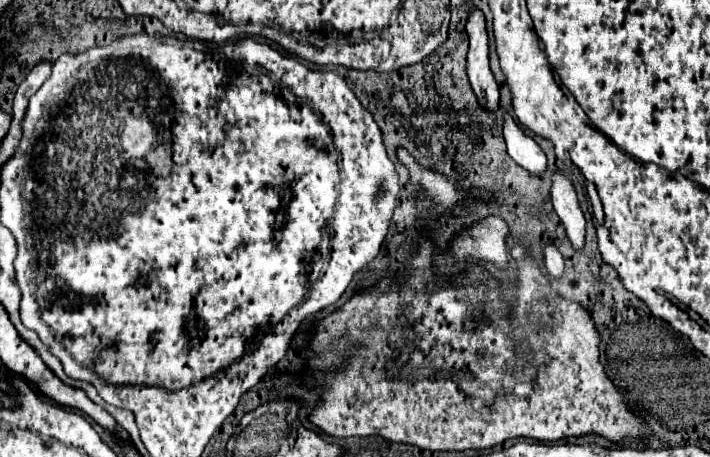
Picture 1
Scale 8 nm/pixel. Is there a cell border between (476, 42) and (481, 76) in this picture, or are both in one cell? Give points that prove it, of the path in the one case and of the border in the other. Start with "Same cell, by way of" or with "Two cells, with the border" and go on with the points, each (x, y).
Same cell, by way of (482, 58)

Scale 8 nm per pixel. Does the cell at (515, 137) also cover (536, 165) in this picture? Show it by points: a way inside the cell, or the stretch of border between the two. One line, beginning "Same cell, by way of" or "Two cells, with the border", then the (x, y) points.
Same cell, by way of (525, 151)

